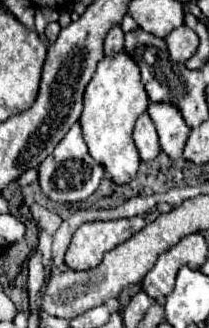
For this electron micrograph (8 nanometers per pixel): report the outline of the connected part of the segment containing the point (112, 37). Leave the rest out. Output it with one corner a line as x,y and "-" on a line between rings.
113,24
105,38
105,56
113,56
123,50
123,30
119,24

